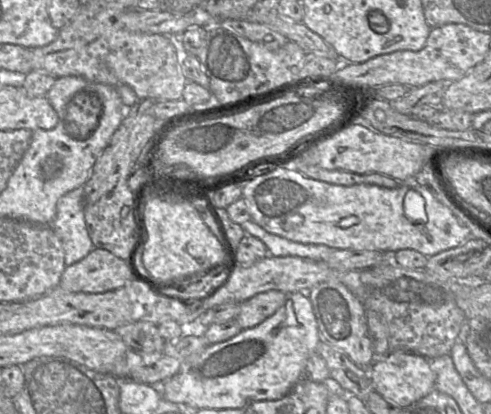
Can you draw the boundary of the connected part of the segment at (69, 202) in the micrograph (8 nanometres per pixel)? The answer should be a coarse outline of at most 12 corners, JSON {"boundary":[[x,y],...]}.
{"boundary":[[83,186],[58,200],[51,227],[66,266],[95,248]]}

